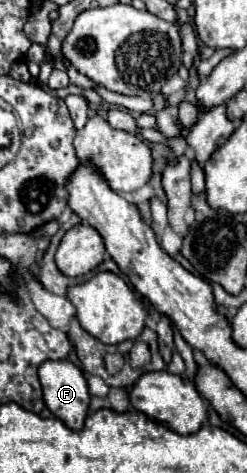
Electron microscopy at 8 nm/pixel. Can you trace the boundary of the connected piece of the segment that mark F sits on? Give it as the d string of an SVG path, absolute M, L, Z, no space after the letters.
M46 360L38 368L38 378L48 410L70 430L82 430L90 404L90 392L82 370L70 360Z

